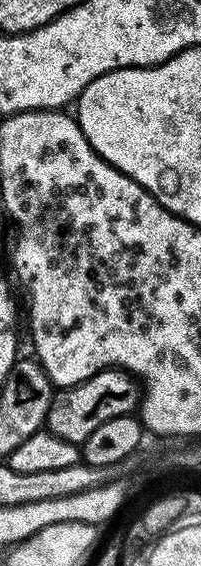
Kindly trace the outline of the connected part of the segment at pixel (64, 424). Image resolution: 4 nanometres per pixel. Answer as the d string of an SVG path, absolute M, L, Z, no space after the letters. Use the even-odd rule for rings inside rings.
M122 369L98 371L93 377L52 394L45 427L51 434L61 437L61 441L81 445L93 429L105 425L105 421L113 421L113 417L132 414L140 403L141 383L136 376Z

